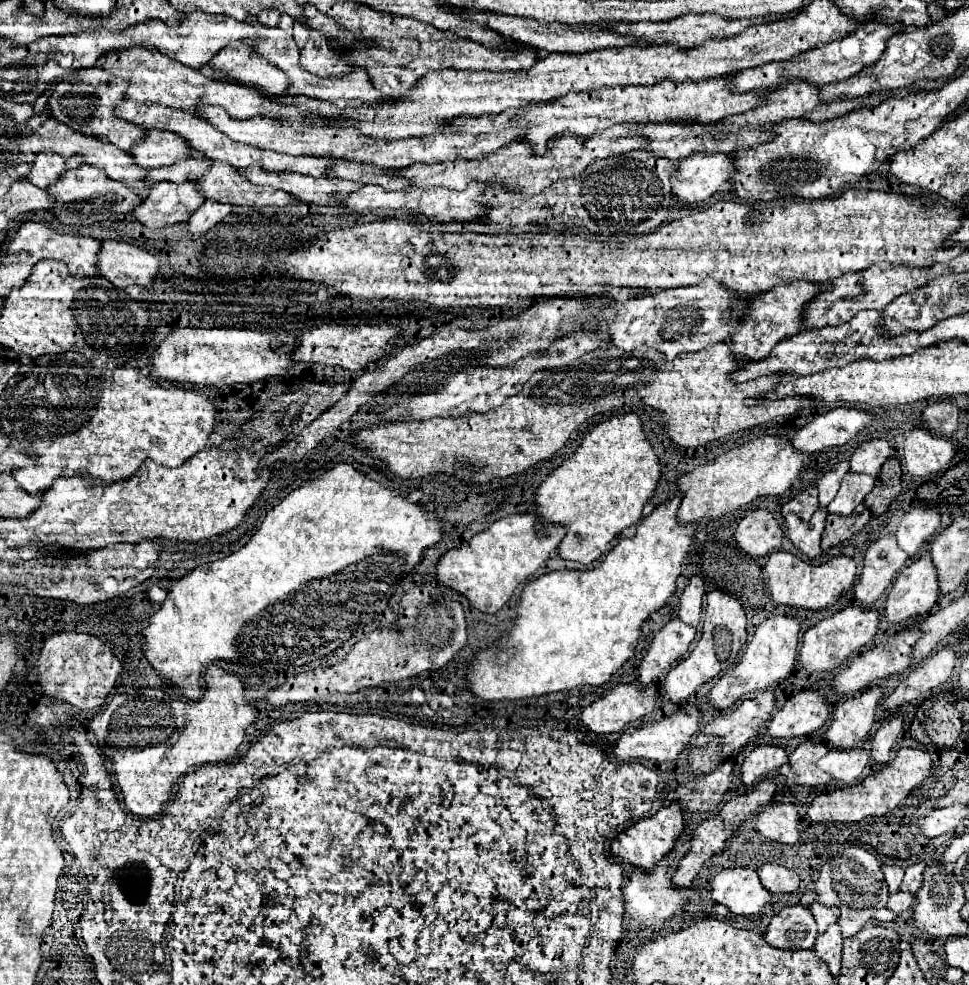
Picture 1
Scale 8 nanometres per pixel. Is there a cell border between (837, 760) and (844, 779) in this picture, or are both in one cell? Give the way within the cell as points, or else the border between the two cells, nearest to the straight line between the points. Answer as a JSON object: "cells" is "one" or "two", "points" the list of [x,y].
{"cells":"one","points":[[836,771]]}

